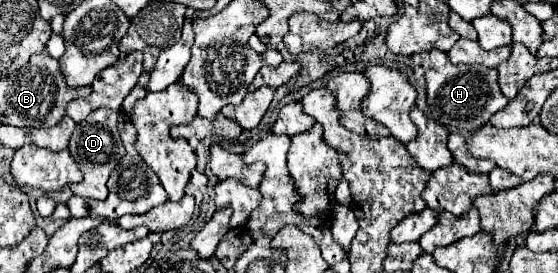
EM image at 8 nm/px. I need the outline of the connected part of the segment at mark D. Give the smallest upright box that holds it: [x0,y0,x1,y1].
[68,108,124,200]

